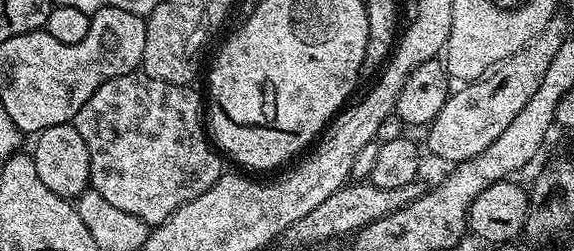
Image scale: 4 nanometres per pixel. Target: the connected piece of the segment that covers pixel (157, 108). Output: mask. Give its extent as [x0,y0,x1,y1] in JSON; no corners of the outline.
[73,73,224,225]

